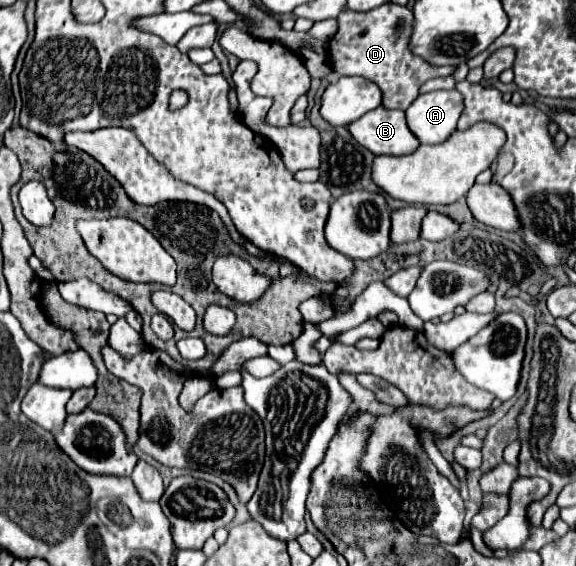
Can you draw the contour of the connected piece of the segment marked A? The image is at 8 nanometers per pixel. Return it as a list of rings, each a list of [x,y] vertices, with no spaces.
[[[457,89],[423,93],[407,109],[407,125],[421,143],[439,143],[457,129],[463,107]]]

